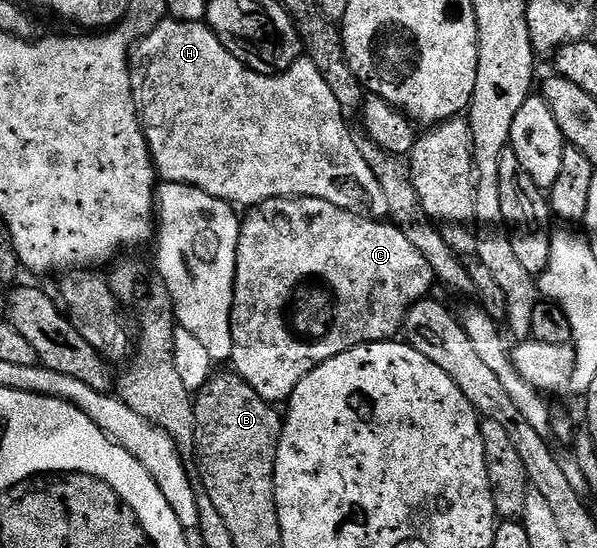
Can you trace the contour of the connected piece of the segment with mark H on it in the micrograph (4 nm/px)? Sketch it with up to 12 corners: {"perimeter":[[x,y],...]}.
{"perimeter":[[206,22],[131,52],[164,183],[243,209],[385,192],[306,57],[249,69]]}

